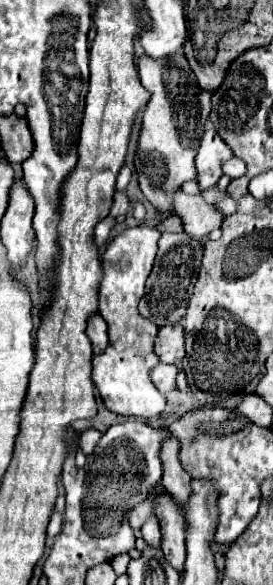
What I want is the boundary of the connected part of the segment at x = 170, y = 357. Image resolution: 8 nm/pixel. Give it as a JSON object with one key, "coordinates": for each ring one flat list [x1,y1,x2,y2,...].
{"coordinates":[[180,323,164,325,158,329,154,353,164,363,176,363,184,357,184,327]]}

